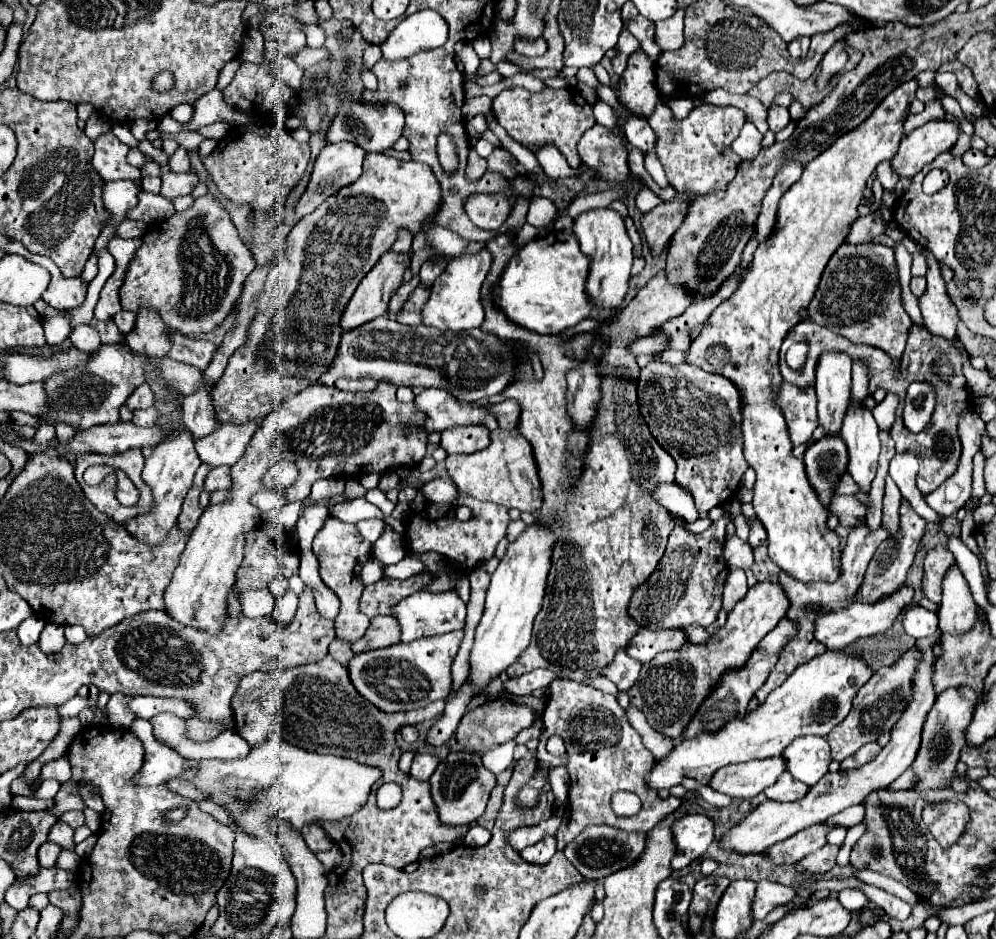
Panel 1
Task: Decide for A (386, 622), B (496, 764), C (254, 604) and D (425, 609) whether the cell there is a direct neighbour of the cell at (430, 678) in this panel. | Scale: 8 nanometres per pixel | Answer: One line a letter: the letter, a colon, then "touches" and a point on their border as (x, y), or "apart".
A: touches (377, 648)
B: apart
C: apart
D: touches (431, 635)

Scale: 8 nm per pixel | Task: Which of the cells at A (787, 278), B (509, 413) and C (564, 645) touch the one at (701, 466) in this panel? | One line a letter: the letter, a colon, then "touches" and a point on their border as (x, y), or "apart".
A: touches (740, 402)
B: apart
C: touches (650, 430)

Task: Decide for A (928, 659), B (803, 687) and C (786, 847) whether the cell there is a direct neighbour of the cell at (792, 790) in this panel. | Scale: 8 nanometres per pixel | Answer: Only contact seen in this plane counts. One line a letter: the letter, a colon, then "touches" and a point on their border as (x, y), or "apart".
A: touches (789, 801)
B: apart
C: apart

